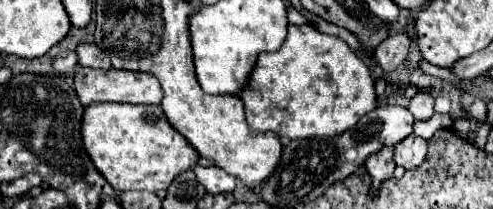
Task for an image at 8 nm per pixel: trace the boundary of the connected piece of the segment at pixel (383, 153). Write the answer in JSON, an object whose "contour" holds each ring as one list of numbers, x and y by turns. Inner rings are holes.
{"contour":[[384,145,378,153,370,155,370,159,366,159,364,165,366,165,366,169,372,175,376,185,390,179,394,175,394,167,396,167,396,163,394,163,394,147]]}

